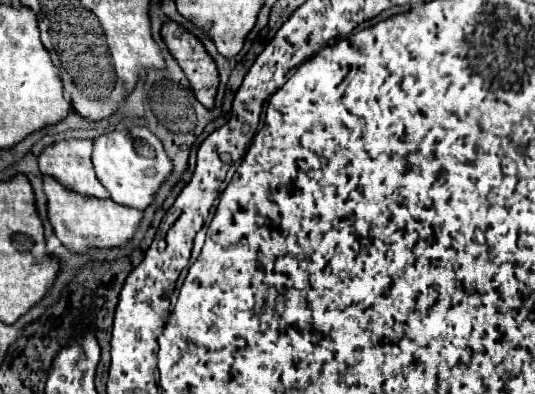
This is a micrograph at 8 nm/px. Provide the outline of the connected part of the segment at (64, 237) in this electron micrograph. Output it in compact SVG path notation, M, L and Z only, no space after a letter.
M44 175L44 193L48 199L48 219L54 227L56 237L74 253L86 251L88 247L118 247L124 245L136 231L142 213L138 209L118 205L112 199L96 199L86 197L82 193L74 193L72 189L64 187L58 179Z

